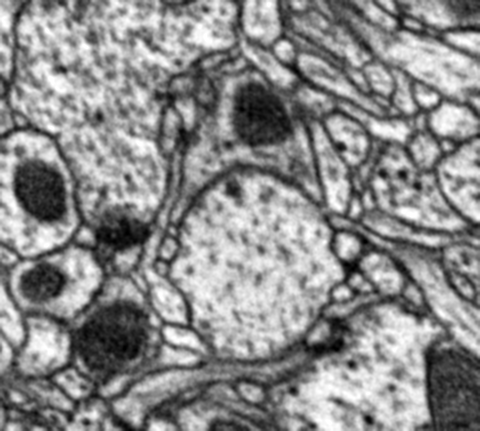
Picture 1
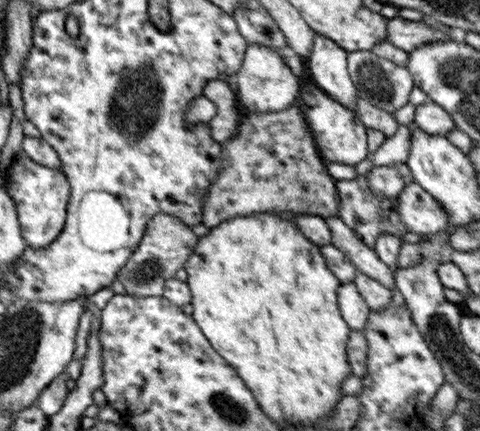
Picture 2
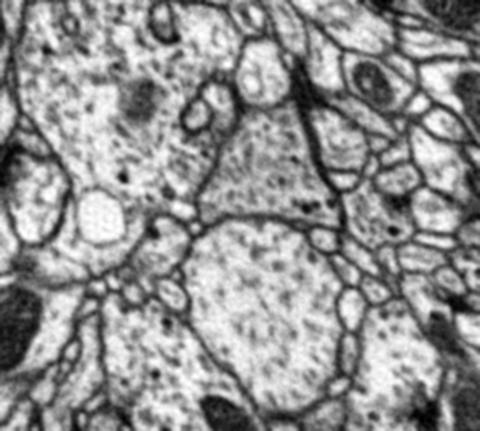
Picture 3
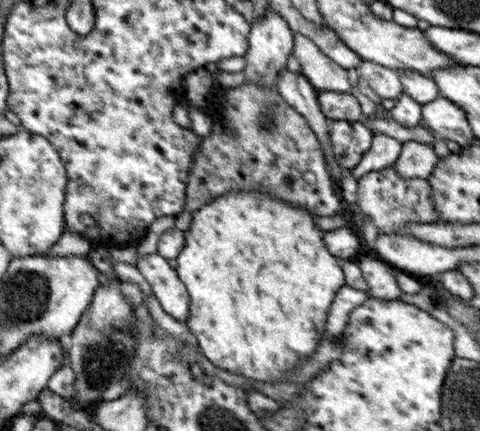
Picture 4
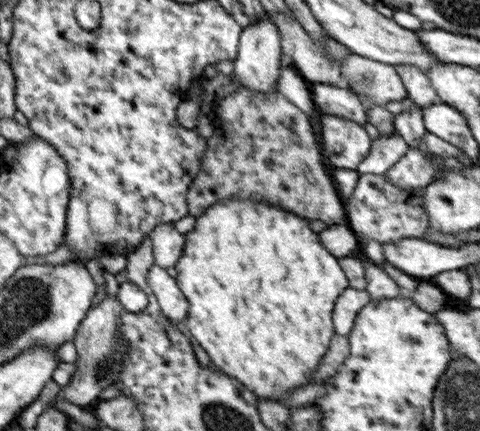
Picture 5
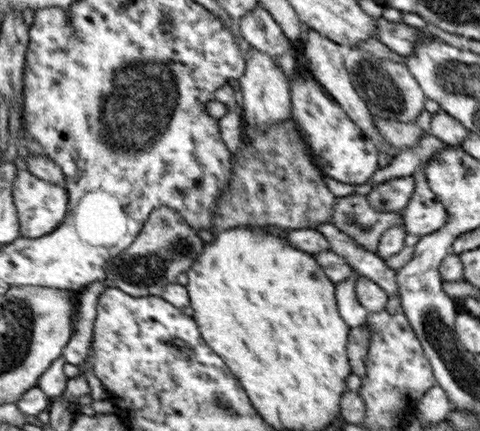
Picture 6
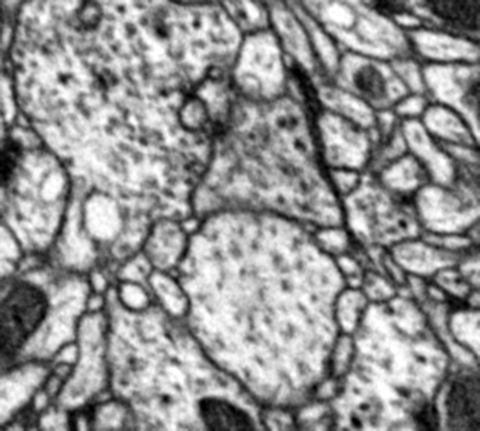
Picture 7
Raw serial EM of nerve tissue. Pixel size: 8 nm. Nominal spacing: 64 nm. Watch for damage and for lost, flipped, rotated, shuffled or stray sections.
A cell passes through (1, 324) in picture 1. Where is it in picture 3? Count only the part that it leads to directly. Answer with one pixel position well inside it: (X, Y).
(2, 246)

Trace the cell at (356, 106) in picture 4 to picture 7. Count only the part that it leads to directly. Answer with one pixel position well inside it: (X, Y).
(335, 99)

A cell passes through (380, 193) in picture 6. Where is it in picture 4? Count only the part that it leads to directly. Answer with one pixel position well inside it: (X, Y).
(415, 160)

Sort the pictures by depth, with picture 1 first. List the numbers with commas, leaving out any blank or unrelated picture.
1, 4, 5, 7, 3, 2, 6

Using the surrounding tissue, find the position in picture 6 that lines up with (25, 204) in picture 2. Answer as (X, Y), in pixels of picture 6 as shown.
(20, 207)

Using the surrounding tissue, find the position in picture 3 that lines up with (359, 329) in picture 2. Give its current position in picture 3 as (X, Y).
(358, 329)

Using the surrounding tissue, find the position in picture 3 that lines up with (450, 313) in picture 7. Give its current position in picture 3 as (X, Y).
(450, 313)

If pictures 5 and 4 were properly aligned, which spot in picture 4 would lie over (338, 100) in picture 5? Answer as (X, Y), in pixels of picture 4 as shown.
(343, 104)

